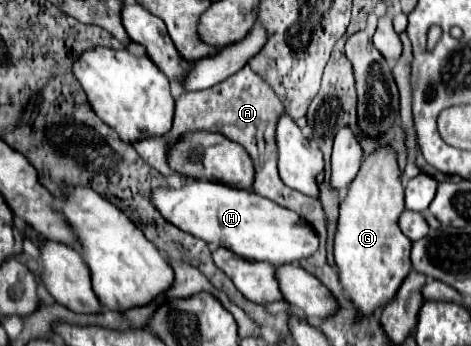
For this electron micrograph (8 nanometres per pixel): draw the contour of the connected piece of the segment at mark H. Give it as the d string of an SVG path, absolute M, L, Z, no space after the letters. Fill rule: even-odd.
M189 179L179 189L153 189L149 201L169 223L179 227L181 231L199 237L205 243L227 247L229 251L245 259L283 265L313 255L319 245L315 231L299 215L249 189L235 189L223 183Z

